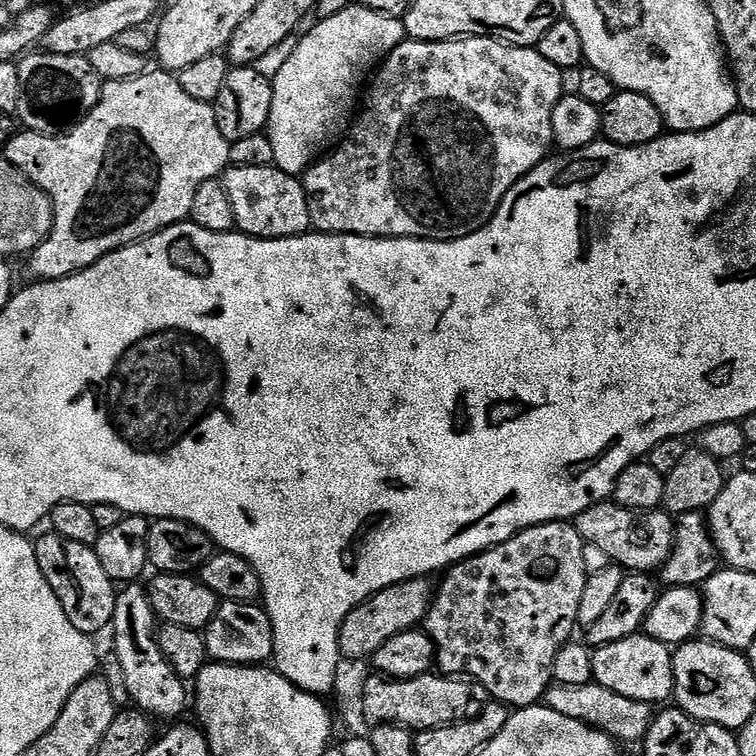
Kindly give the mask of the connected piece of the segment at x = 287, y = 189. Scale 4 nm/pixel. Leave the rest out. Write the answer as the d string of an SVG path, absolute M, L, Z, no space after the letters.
M232 166L223 173L222 183L226 194L230 194L230 206L234 206L236 228L245 236L256 240L285 240L291 236L303 236L312 228L310 206L303 183L297 177L286 174L278 167Z

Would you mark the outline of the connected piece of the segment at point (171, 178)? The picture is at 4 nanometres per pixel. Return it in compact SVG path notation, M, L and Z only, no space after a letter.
M149 70L138 78L105 83L100 89L99 100L88 109L87 118L76 123L70 131L61 132L58 136L45 136L42 132L31 130L17 131L12 139L3 145L2 154L27 180L32 181L37 188L41 188L52 199L50 234L30 253L32 272L36 275L33 277L37 281L42 281L61 280L72 276L75 272L80 272L83 268L89 268L90 265L98 263L106 254L116 252L119 248L125 248L127 244L136 244L148 236L153 236L155 232L161 232L164 228L185 223L192 215L194 194L198 194L198 186L202 186L202 182L217 179L229 167L230 142L222 134L222 130L218 130L218 118L212 104L198 102L198 98L190 98L190 94L186 94L186 90L182 90L179 79L173 73Z

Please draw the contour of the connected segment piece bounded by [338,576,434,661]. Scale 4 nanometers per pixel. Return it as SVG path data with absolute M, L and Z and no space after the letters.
M419 576L406 582L398 582L394 586L386 586L386 590L354 606L354 610L346 614L346 622L342 622L342 630L338 638L341 657L345 661L367 661L383 643L390 642L390 638L419 629L430 610L433 595L433 581Z

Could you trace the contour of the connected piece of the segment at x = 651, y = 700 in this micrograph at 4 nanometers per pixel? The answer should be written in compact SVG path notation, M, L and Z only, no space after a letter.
M643 634L622 638L622 642L610 642L593 651L592 679L606 686L606 690L622 694L622 698L634 698L634 702L646 702L653 706L663 705L673 699L676 686L672 673L672 652L669 645Z

